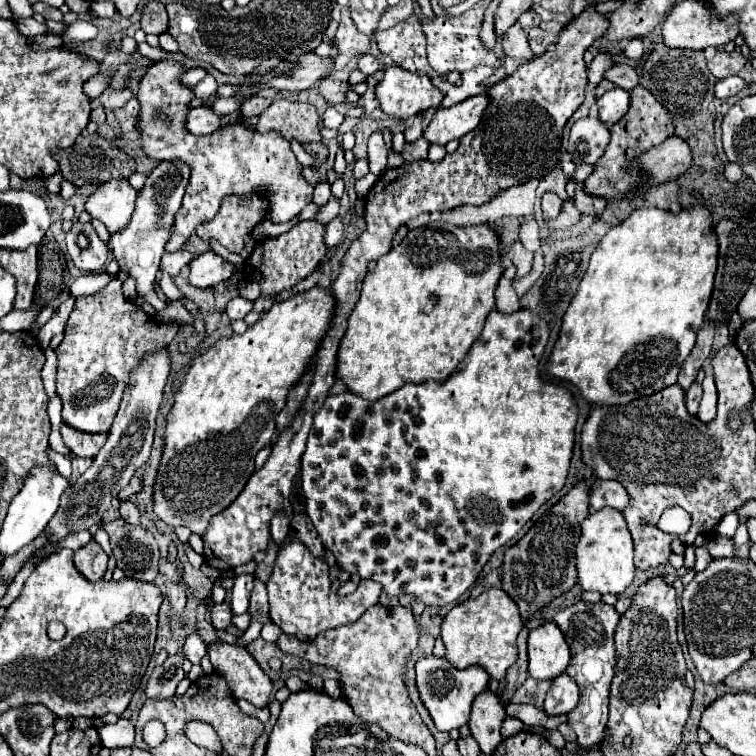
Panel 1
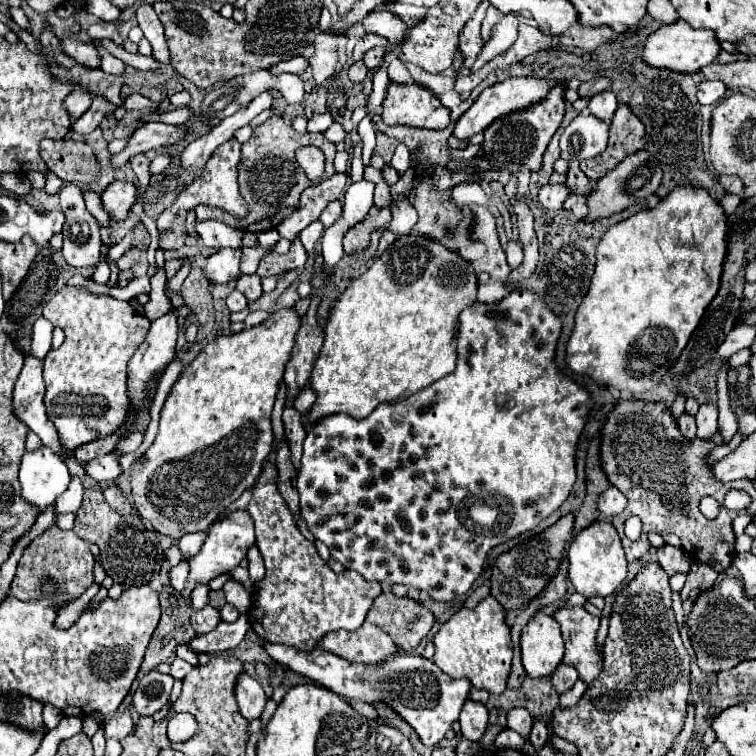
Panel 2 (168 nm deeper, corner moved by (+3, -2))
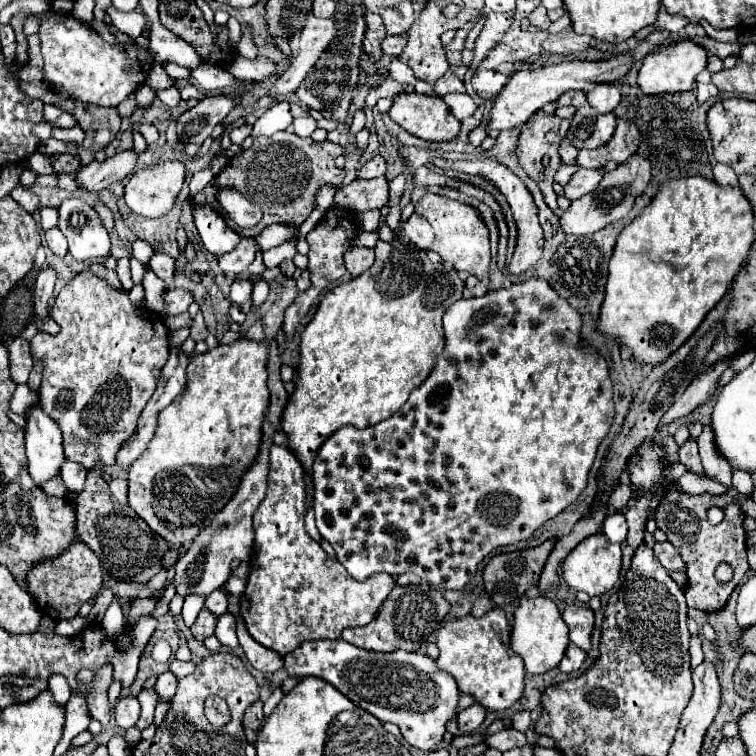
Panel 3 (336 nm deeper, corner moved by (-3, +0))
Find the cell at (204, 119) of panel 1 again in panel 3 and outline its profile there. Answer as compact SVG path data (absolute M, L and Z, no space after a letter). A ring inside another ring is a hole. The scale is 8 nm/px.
M134 148L122 150L104 162L90 162L88 166L82 166L82 170L76 174L76 182L80 188L100 192L112 182L120 182L126 176L130 176L136 168L136 162L138 152Z

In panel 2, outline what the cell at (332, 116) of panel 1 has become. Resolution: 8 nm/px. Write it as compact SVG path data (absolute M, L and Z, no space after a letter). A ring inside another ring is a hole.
M324 112L324 114L314 114L312 118L308 118L308 132L324 132L330 124L334 122L332 114L330 112Z

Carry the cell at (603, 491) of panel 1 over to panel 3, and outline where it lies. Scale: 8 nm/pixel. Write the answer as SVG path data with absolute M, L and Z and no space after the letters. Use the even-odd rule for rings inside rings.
M618 484L618 486L612 490L610 498L608 498L608 506L612 506L614 510L624 510L630 498L632 498L632 490L630 490L630 486L626 486L626 484Z

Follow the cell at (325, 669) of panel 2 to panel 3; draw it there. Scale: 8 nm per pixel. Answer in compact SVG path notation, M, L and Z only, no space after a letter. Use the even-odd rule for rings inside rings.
M308 640L292 654L284 656L284 668L290 676L316 676L330 682L358 708L374 714L382 722L392 722L402 730L408 744L430 752L440 746L446 724L458 714L460 688L456 680L440 670L430 656L418 652L370 652L344 640Z

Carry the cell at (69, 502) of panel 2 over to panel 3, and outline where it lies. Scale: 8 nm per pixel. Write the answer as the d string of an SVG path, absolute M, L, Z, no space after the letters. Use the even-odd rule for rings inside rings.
M66 460L66 462L62 464L60 478L62 478L62 482L66 484L66 488L68 488L72 494L80 494L80 490L84 488L84 482L86 482L86 468L80 466L80 464L74 464L74 462L70 462L70 460Z

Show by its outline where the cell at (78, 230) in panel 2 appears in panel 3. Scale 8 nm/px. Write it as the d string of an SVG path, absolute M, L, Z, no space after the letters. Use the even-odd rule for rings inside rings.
M66 198L60 206L58 228L68 240L74 260L94 260L110 256L110 236L90 204L80 198Z

